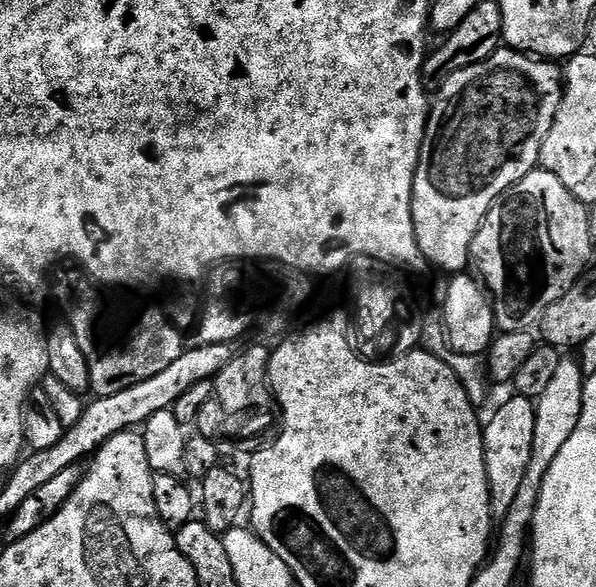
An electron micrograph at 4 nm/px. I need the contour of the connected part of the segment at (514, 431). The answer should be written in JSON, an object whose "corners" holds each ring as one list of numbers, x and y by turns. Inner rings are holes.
{"corners":[[513,394,492,415,492,420,483,424,484,460,486,461,486,477,492,514,497,520,504,520,507,511,521,488,522,479,529,468,532,450,534,449,534,421,536,405,531,398]]}

